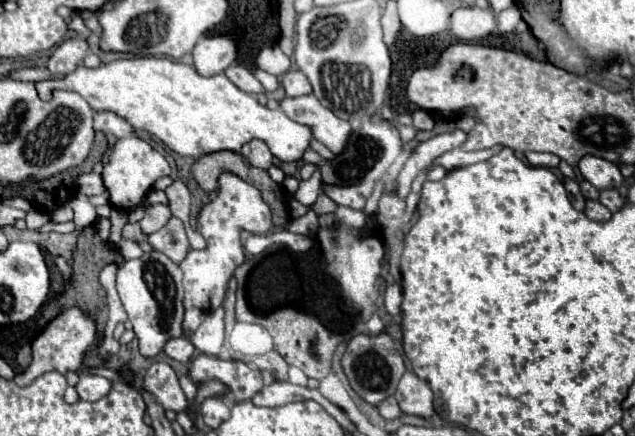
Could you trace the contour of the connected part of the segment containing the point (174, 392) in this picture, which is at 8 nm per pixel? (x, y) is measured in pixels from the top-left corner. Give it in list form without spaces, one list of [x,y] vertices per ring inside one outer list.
[[[152,363],[144,375],[142,387],[154,395],[156,403],[170,411],[186,411],[190,407],[184,391],[180,389],[178,375],[168,363]]]

